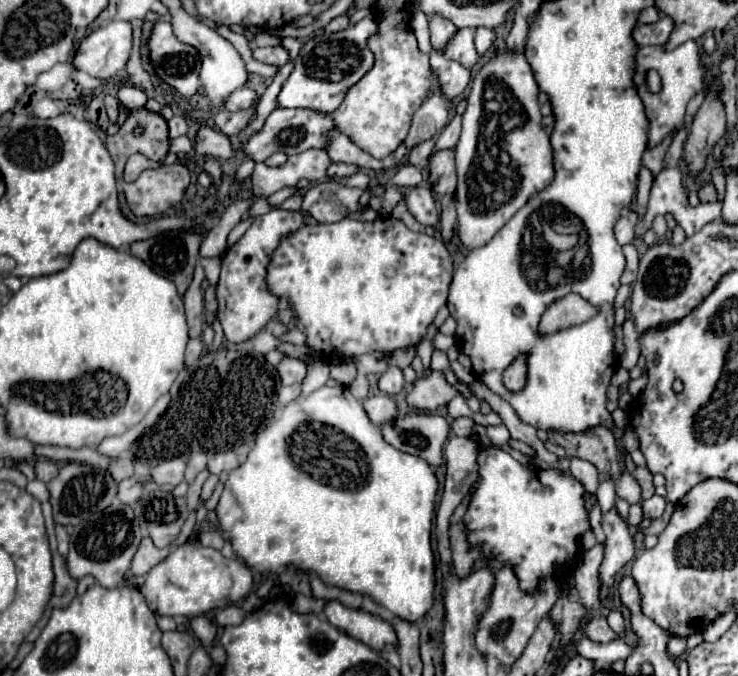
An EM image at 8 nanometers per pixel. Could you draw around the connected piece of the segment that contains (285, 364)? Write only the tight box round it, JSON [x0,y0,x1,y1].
[279,358,307,386]

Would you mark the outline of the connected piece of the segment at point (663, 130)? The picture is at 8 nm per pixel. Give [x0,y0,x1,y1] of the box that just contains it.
[635,40,705,146]

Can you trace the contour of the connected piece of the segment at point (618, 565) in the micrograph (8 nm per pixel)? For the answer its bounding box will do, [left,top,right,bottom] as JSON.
[601,508,635,596]

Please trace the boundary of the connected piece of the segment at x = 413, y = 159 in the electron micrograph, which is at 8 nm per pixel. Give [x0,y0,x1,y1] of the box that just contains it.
[407,140,433,166]

